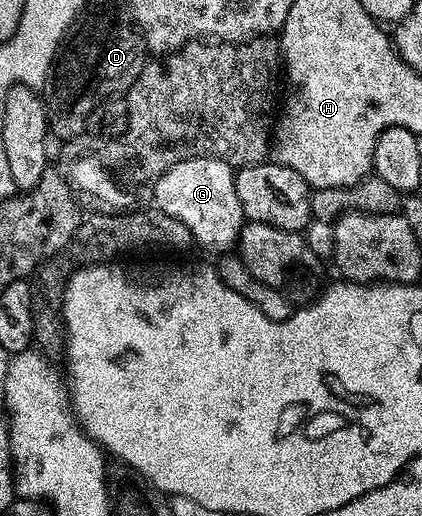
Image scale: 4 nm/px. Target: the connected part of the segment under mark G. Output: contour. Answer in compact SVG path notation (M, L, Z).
M195 156L192 160L178 162L172 168L166 169L154 180L154 204L161 212L170 214L170 218L178 218L186 230L190 230L193 241L204 248L213 248L216 254L224 254L228 248L240 239L240 230L246 223L242 210L242 202L238 202L236 193L236 172L232 165L224 160L215 160L212 156Z

